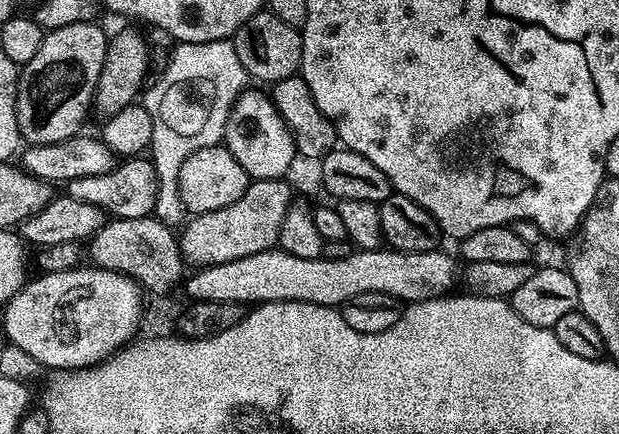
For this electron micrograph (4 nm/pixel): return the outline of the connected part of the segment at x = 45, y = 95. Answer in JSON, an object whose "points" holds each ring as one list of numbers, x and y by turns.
{"points":[[100,23,92,24,76,24,75,26,63,26,62,28,54,28,46,31,43,38,43,46,39,46,39,51,35,53,35,58,31,58,31,62,20,65,19,75,17,78,17,130,22,141,28,142,30,145,49,144,63,142,64,139,69,139,76,136,82,131,81,123,89,116,89,108,94,107,93,95,97,89,99,82,99,74,103,70,103,58,105,57,105,46,107,43,107,32,100,28]]}

